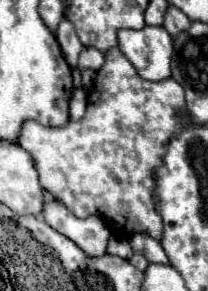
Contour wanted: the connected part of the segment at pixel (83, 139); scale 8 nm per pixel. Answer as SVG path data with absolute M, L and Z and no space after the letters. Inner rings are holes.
M111 48L105 52L105 64L97 72L97 86L93 92L89 92L87 114L79 122L67 122L61 128L25 120L17 144L31 154L39 174L39 184L55 198L61 198L61 202L65 202L73 214L79 218L99 214L117 238L129 238L135 232L147 232L149 236L161 240L163 222L151 200L155 186L153 170L161 166L169 138L183 128L183 122L187 122L187 116L181 110L185 110L185 98L181 86L173 82L173 78L161 82L143 80L131 62L121 54L121 50Z

